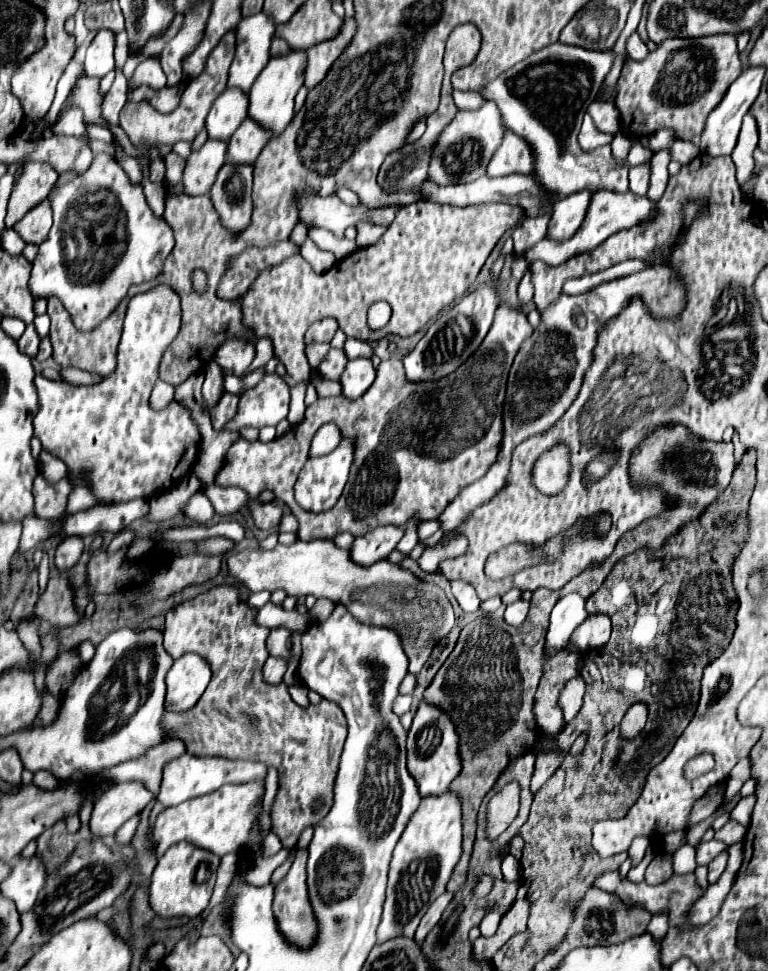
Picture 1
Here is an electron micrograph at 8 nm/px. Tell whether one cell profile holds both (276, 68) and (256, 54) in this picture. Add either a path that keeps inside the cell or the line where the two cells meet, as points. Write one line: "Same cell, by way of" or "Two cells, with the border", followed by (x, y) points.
Two cells, with the border (248, 94), (255, 79), (267, 66), (270, 58)

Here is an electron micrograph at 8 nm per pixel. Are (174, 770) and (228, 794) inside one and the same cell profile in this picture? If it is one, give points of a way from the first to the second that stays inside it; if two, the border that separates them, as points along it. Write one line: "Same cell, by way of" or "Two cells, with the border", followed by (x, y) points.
Two cells, with the border (166, 808), (179, 805), (183, 801), (206, 795), (207, 793), (212, 793), (226, 784), (254, 782), (264, 784)

